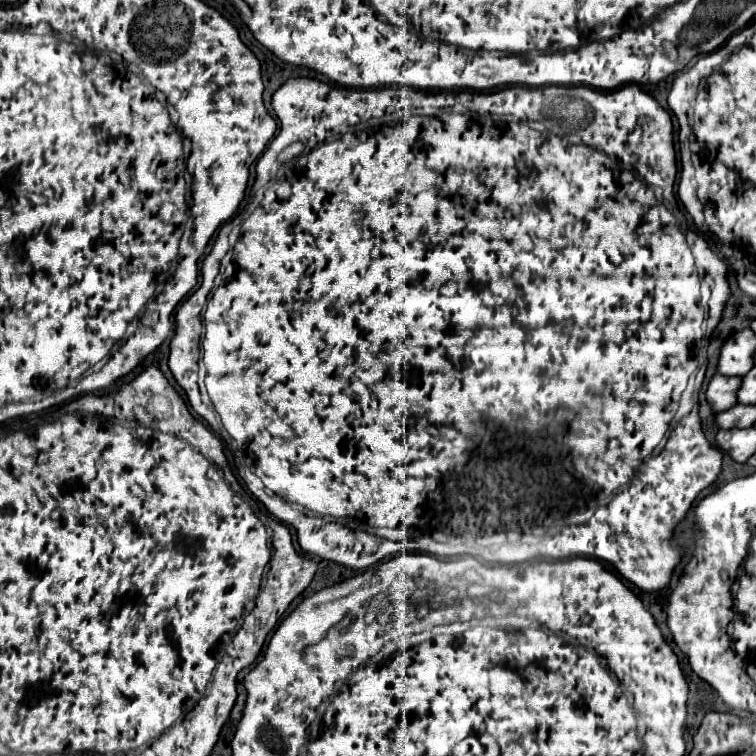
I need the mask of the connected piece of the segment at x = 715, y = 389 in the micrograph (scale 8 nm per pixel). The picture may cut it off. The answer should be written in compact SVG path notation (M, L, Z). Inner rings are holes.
M716 374L712 378L706 390L706 398L714 408L714 412L724 412L738 402L736 392L740 390L740 384L742 384L740 380L742 376L722 376L722 374Z

